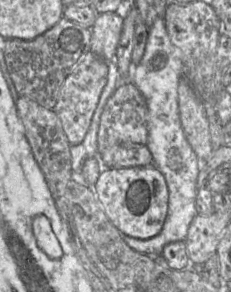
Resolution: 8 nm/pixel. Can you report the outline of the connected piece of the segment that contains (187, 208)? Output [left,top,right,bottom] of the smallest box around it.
[123,17,203,257]

